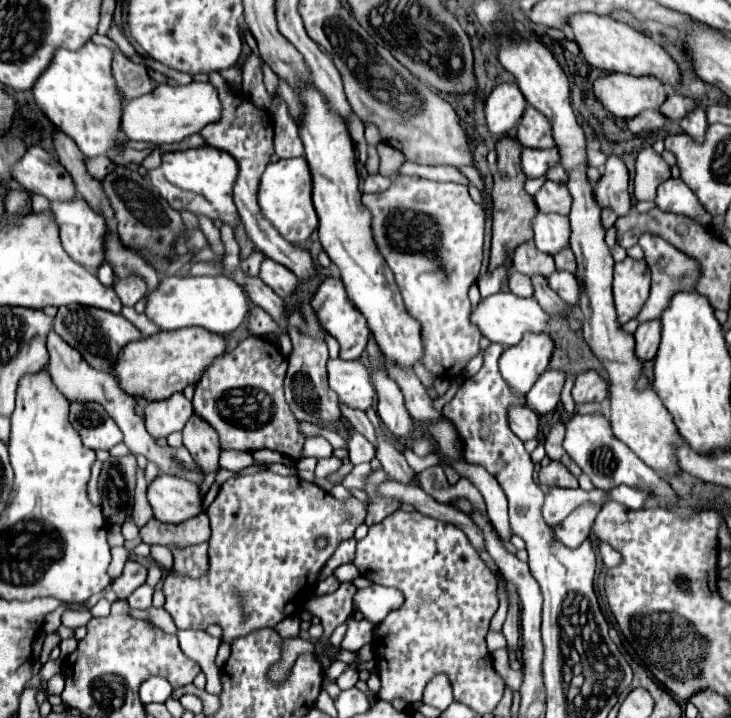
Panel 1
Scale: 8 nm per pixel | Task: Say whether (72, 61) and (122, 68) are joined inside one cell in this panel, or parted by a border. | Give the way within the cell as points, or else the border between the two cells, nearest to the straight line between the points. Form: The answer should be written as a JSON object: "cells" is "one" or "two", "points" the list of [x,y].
{"cells":"two","points":[[90,41],[98,45],[106,46],[107,48],[113,50],[114,58],[112,61],[112,75],[119,96],[122,98],[122,101],[125,102]]}

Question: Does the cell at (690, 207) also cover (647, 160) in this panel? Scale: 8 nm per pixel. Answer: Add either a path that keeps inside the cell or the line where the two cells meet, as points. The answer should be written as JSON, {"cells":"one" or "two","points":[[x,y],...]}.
{"cells":"two","points":[[654,202],[656,198],[656,191],[659,187],[659,184],[662,184],[665,180],[672,178]]}

